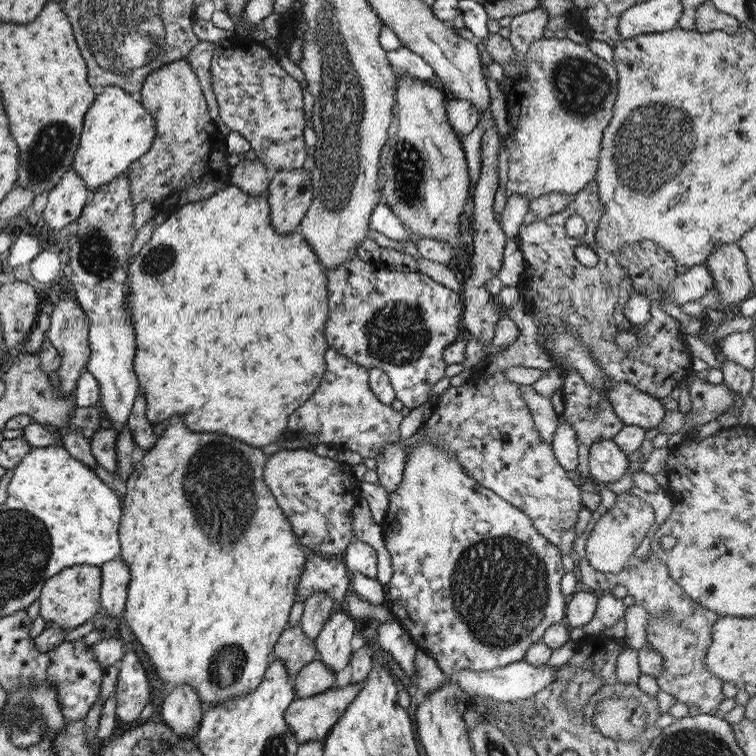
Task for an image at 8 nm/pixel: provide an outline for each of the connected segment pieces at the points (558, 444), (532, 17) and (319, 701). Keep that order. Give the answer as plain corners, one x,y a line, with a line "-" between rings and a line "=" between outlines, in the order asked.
563,421
555,428
550,442
555,461
571,476
577,468
576,437
569,422
=
540,6
512,16
507,26
510,30
507,40
511,48
520,54
527,53
529,45
543,36
547,21
548,17
=
349,683
343,687
333,685
322,693
304,699
295,698
285,709
283,718
298,744
322,742
348,703
361,690
362,683

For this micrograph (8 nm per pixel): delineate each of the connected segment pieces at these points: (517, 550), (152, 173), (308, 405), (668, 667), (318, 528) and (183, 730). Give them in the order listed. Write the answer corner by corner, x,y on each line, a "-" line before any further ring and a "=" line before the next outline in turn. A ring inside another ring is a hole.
421,440
421,444
417,444
409,452
409,456
404,462
401,482
394,491
388,494
388,507
380,524
392,568
390,579
383,589
383,604
393,615
393,620
406,630
416,648
426,651
448,678
464,668
475,672
485,672
523,659
526,650
540,640
546,628
553,623
559,623
564,617
567,598
559,589
559,580
564,574
559,549
535,531
531,520
521,510
498,497
492,490
482,487
477,481
474,481
451,454
439,452
435,446
=
187,58
179,59
152,70
143,80
137,93
139,102
154,118
156,134
149,150
134,160
127,168
129,180
130,201
134,206
146,199
153,202
156,212
163,212
169,216
180,209
186,202
207,198
221,187
230,184
230,166
226,164
226,146
223,137
217,130
215,123
209,118
205,98
199,85
197,76
187,63
=
327,348
324,354
325,370
319,387
309,399
290,415
286,430
296,432
311,444
339,446
343,451
359,454
361,458
375,458
383,444
398,440
398,427
402,420
400,412
381,404
367,386
368,369
351,362
342,354
=
598,483
600,502
595,510
591,512
591,518
581,534
576,538
576,549
579,553
577,570
579,580
587,588
593,590
607,590
612,586
621,584
627,595
634,598
635,605
643,605
648,612
649,620
646,624
646,642
652,649
655,649
662,658
663,671
656,678
658,690
667,692
674,698
685,704
687,715
697,716
698,714
716,715
717,706
723,702
721,693
722,682
713,678
707,670
704,658
712,639
712,626
719,618
713,611
703,608
696,603
685,591
670,577
667,567
658,559
658,556
651,556
643,562
641,568
622,569
618,573
603,573
593,570
584,553
584,541
591,533
595,522
603,516
604,512
610,510
616,499
616,494
608,489
606,484
=
303,449
281,450
268,456
262,475
270,493
282,510
281,514
289,522
291,532
297,537
301,546
308,552
340,557
353,538
352,510
359,495
359,483
351,476
349,466
341,465
335,459
316,456
313,452
=
177,685
165,693
161,720
180,737
193,740
202,713
202,702
191,686

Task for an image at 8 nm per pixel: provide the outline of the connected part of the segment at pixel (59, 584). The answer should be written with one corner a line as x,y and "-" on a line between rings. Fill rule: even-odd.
73,565
49,577
41,587
38,596
40,610
38,615
47,625
62,629
73,629
91,620
100,608
101,569
91,565

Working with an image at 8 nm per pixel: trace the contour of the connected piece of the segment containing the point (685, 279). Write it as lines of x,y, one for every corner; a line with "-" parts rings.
705,262
690,266
681,275
675,274
667,287
671,290
673,303
679,306
691,300
697,301
707,291
715,290
713,277

